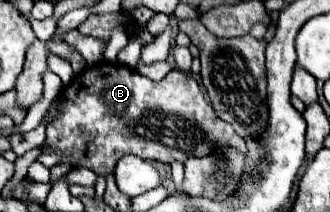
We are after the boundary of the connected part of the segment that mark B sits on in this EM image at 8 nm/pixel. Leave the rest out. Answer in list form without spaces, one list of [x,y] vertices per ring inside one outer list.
[[[100,62],[72,78],[60,94],[58,110],[60,114],[46,128],[42,150],[62,154],[64,164],[90,168],[98,176],[110,174],[116,160],[126,154],[170,164],[228,146],[246,152],[244,140],[216,116],[198,82],[180,70],[172,70],[160,82],[154,82],[124,64]]]

